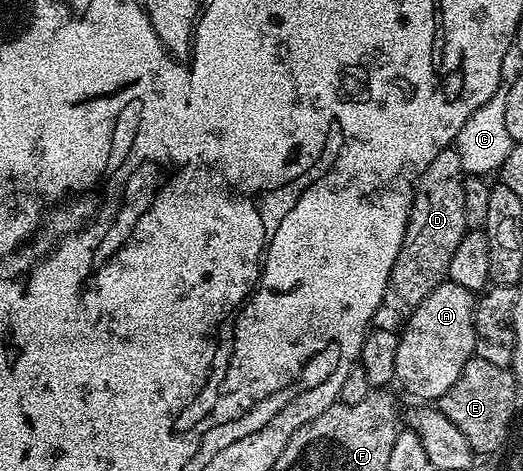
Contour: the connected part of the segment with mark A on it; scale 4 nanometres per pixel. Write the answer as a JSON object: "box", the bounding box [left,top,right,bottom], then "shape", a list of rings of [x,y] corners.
{"box":[397,281,475,401],"shape":[[[444,281],[413,309],[398,332],[397,369],[398,386],[403,386],[419,401],[437,401],[461,377],[461,369],[475,355],[475,304],[472,292],[461,285]]]}

